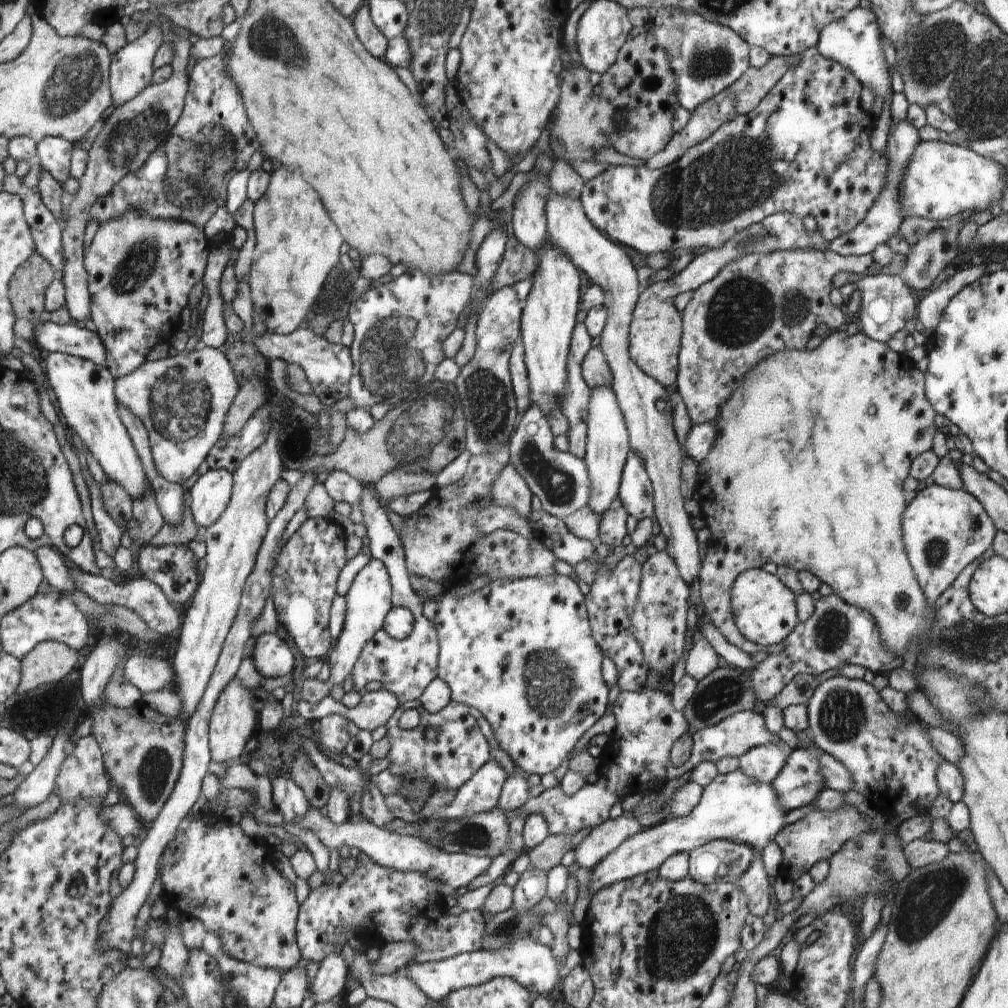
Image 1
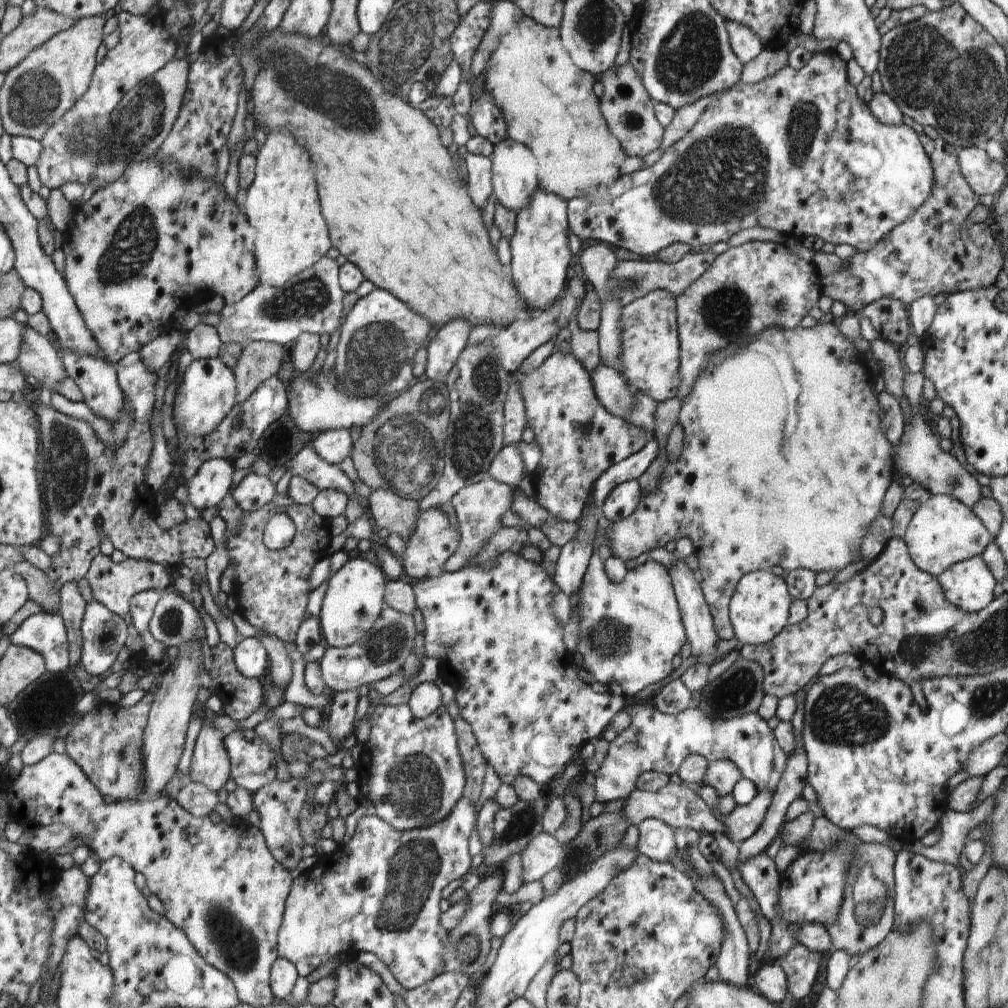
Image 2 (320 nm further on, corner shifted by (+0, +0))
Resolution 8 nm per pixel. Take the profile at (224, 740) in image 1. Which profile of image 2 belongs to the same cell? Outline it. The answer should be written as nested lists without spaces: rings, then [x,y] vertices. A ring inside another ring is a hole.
[[[215,727],[201,728],[193,750],[189,776],[194,783],[206,785],[218,793],[230,778],[228,753],[224,746],[224,733]]]

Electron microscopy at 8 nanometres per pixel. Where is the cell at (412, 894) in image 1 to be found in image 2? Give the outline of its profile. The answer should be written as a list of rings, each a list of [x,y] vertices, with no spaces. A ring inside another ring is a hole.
[[[463,797],[443,821],[421,829],[399,831],[377,816],[360,818],[348,844],[329,846],[327,853],[318,855],[315,864],[291,885],[278,934],[278,958],[293,962],[299,976],[306,977],[336,954],[350,950],[374,953],[405,989],[424,985],[442,974],[446,966],[444,950],[451,936],[439,921],[442,914],[440,892],[470,868],[468,836],[477,822],[470,801]]]

